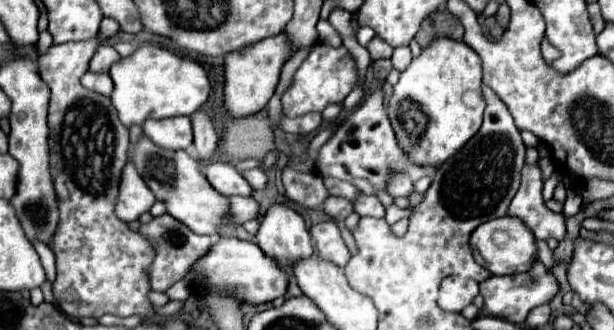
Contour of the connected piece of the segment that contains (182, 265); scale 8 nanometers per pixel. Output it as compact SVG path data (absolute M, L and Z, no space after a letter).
M169 214L157 216L149 224L141 224L137 232L155 250L155 258L153 258L151 266L147 268L149 284L151 284L151 290L155 290L155 292L165 292L169 286L173 286L175 282L179 282L181 278L185 278L185 274L191 268L191 264L197 258L201 258L211 248L211 242L213 242L209 236L199 236L199 234L191 232L187 226L183 226L179 220L171 218Z

